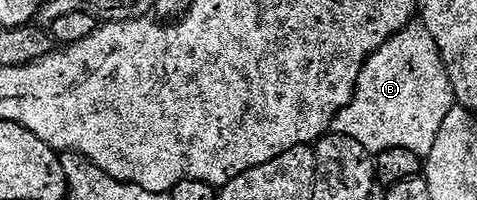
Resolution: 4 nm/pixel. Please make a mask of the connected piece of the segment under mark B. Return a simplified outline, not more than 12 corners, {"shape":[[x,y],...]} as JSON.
{"shape":[[421,23],[366,60],[332,129],[430,154],[456,98]]}

